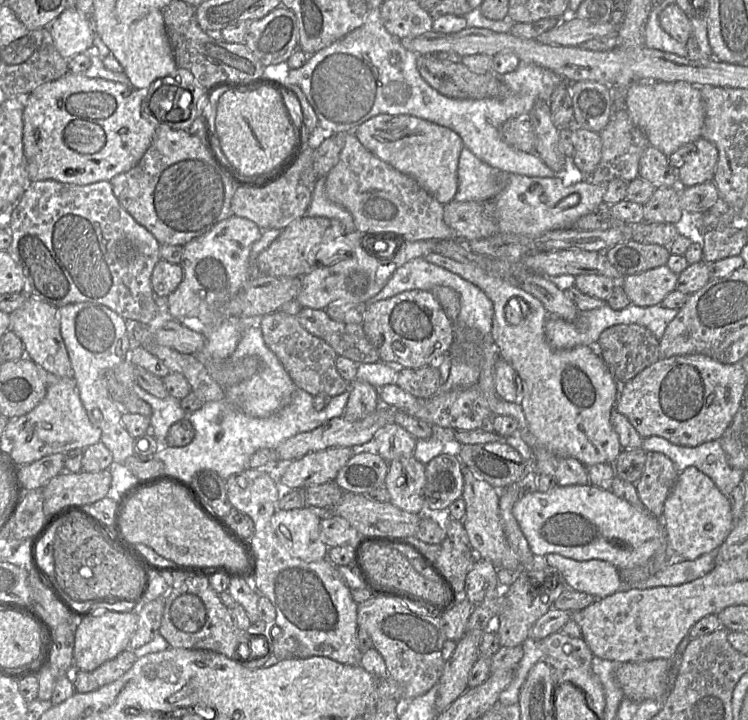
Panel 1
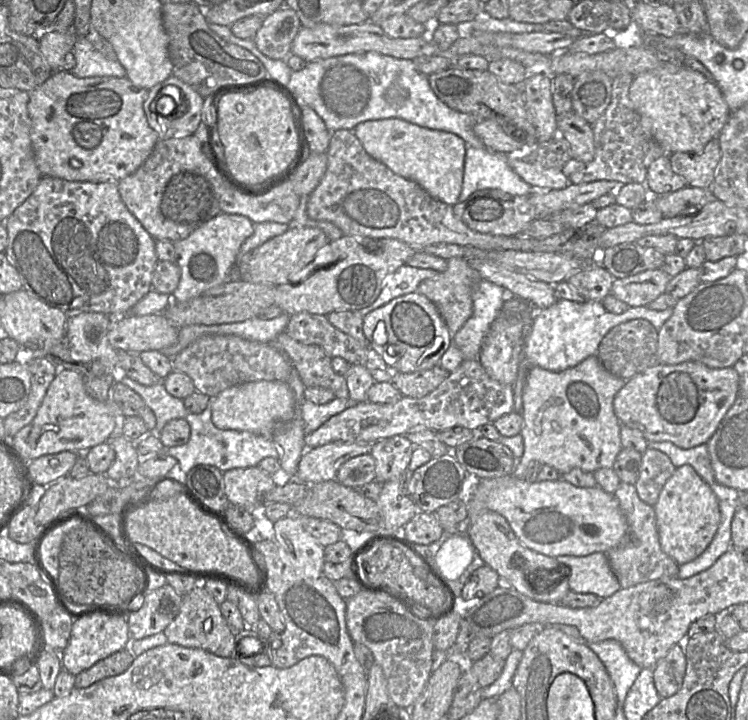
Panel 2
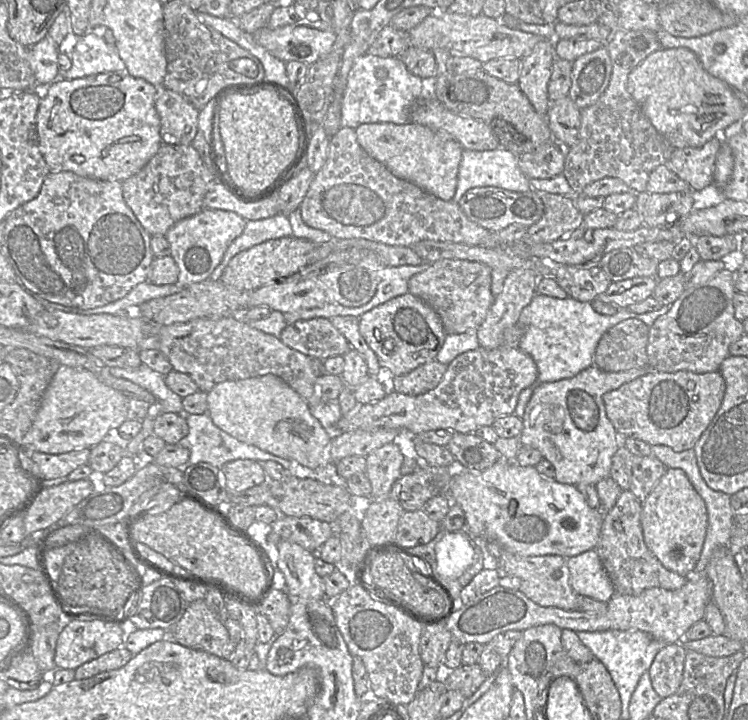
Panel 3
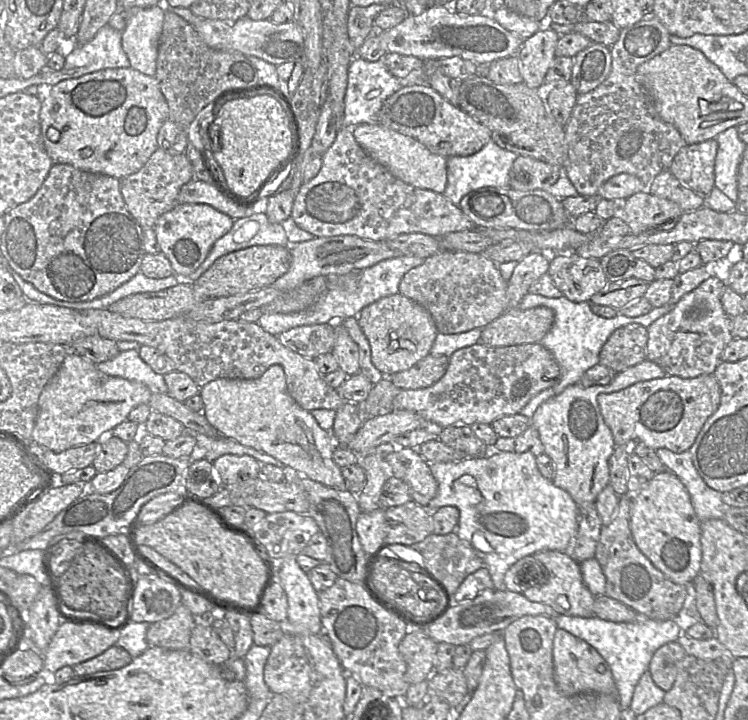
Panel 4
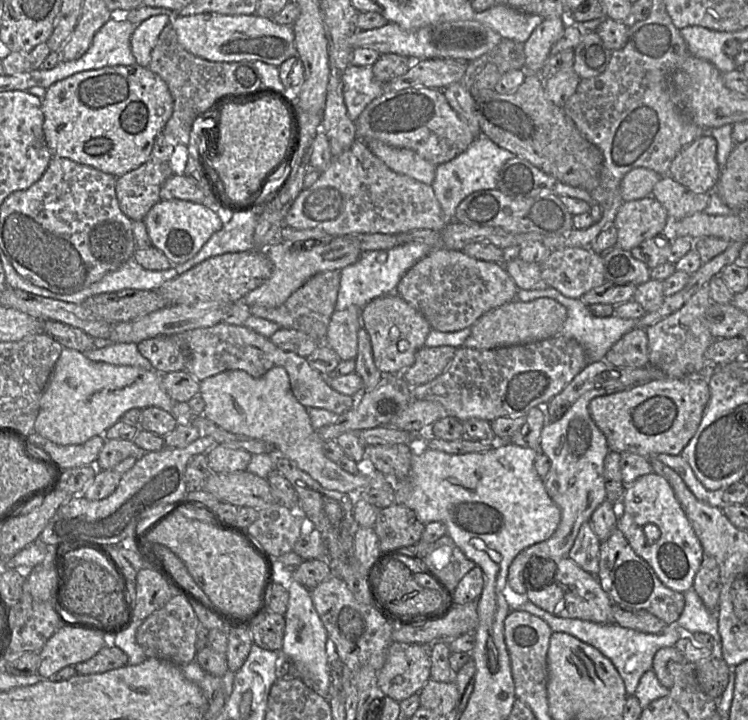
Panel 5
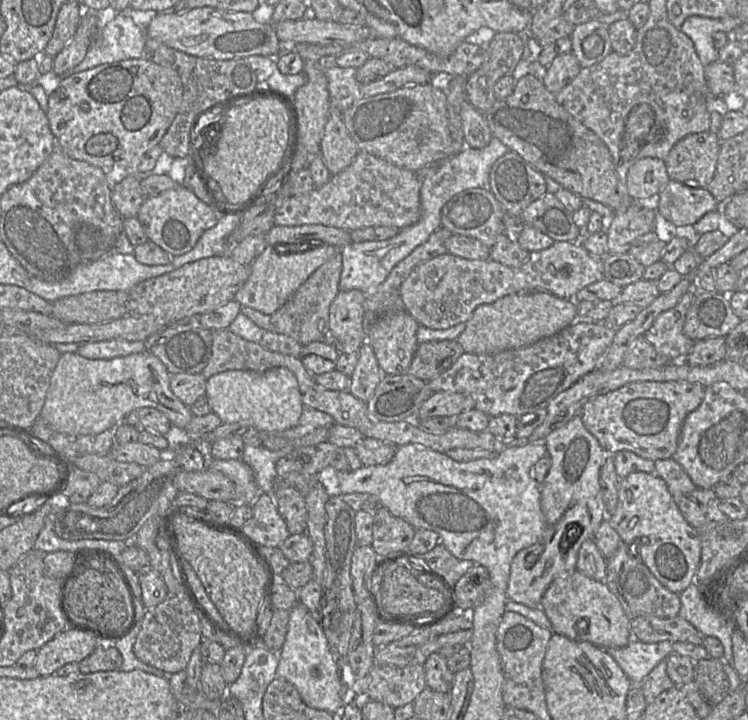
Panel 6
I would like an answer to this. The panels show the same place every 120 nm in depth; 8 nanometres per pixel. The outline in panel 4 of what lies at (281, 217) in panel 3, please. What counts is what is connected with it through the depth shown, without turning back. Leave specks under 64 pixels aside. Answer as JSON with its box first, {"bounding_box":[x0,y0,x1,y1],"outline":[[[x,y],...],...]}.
{"bounding_box":[181,212,289,282],"outline":[[[255,212],[250,216],[234,220],[230,231],[214,243],[203,263],[192,273],[190,279],[181,279],[181,281],[194,282],[218,258],[258,245],[289,245],[282,224],[270,222],[264,212]]]}

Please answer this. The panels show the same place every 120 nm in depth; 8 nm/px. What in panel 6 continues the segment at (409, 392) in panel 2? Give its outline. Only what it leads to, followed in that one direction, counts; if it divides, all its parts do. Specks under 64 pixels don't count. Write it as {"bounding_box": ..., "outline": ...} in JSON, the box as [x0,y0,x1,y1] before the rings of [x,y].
{"bounding_box":[407,339,463,381],"outline":[[[457,339],[419,343],[407,373],[429,381],[449,369],[463,353]]]}

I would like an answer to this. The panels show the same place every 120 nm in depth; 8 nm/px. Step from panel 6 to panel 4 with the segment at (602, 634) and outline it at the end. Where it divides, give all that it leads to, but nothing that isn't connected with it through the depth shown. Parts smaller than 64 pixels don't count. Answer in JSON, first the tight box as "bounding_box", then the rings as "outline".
{"bounding_box":[520,551,595,618],"outline":[[[540,551],[532,555],[548,572],[547,582],[540,587],[530,587],[530,582],[520,582],[522,594],[531,602],[550,606],[557,615],[590,618],[594,616],[593,604],[595,596],[591,594],[583,582],[580,566],[567,552]]]}

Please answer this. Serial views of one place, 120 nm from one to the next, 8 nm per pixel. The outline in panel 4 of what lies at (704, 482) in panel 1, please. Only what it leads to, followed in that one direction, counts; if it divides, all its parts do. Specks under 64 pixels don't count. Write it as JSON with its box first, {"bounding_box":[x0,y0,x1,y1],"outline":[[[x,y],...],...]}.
{"bounding_box":[630,469,702,585],"outline":[[[665,469],[655,473],[640,491],[631,494],[630,529],[636,546],[669,580],[686,585],[700,573],[702,558],[700,541],[700,521],[693,508],[690,495],[682,481]]]}

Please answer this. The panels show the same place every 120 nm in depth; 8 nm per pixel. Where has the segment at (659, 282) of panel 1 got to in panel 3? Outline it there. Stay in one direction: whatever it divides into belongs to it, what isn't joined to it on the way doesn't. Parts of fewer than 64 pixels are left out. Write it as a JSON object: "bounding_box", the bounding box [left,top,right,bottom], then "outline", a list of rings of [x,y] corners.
{"bounding_box":[597,276,657,309],"outline":[[[655,276],[613,281],[597,299],[605,303],[613,304],[619,309],[626,309],[633,304],[651,297],[657,280]]]}

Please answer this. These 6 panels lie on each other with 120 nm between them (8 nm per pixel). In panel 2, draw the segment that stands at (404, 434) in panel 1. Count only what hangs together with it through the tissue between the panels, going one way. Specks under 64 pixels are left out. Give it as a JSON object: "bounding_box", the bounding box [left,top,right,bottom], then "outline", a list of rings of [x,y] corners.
{"bounding_box":[371,435,415,484],"outline":[[[395,435],[372,444],[371,455],[376,463],[376,480],[384,484],[408,473],[415,445],[407,435]]]}

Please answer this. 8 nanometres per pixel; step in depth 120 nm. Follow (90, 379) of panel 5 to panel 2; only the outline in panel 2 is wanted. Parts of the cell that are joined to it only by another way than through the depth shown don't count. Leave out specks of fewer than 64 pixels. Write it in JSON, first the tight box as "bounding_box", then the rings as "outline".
{"bounding_box":[11,369,121,461],"outline":[[[59,369],[32,422],[19,430],[11,439],[18,452],[28,461],[64,451],[85,453],[94,446],[105,443],[114,434],[121,434],[118,433],[119,422],[120,415],[111,402],[111,397],[110,402],[92,398],[85,389],[84,376],[78,370]]]}

